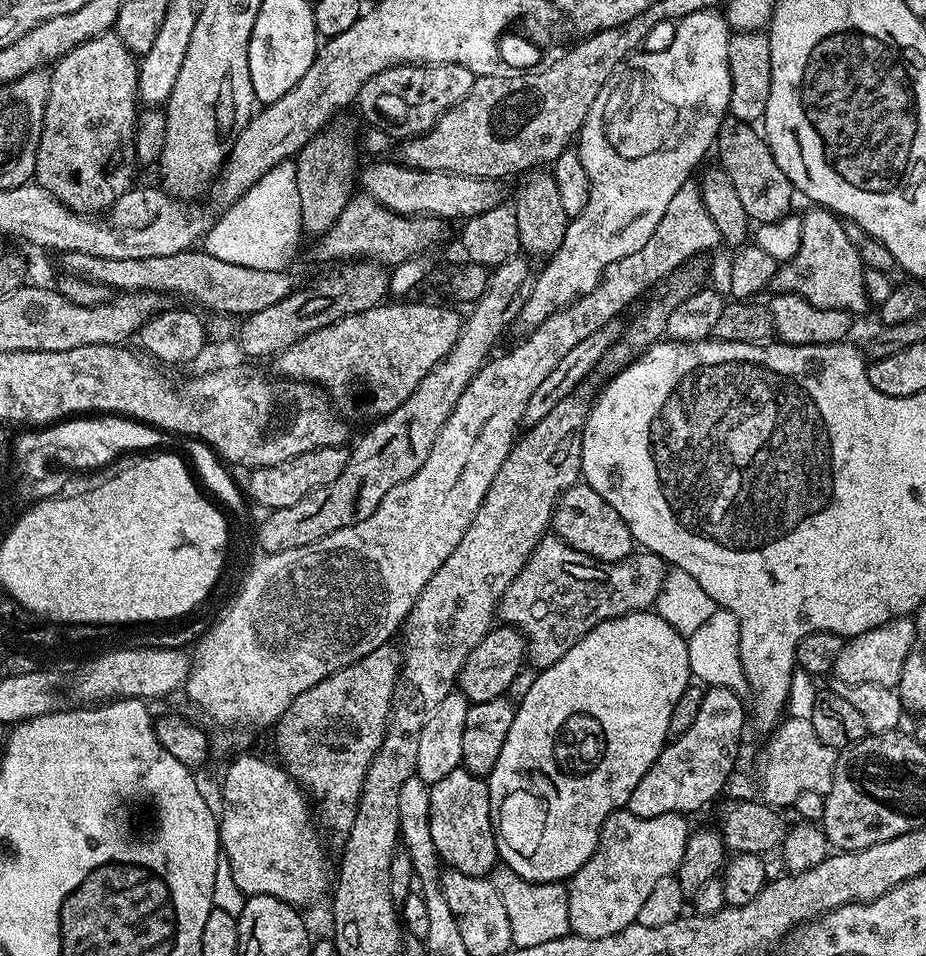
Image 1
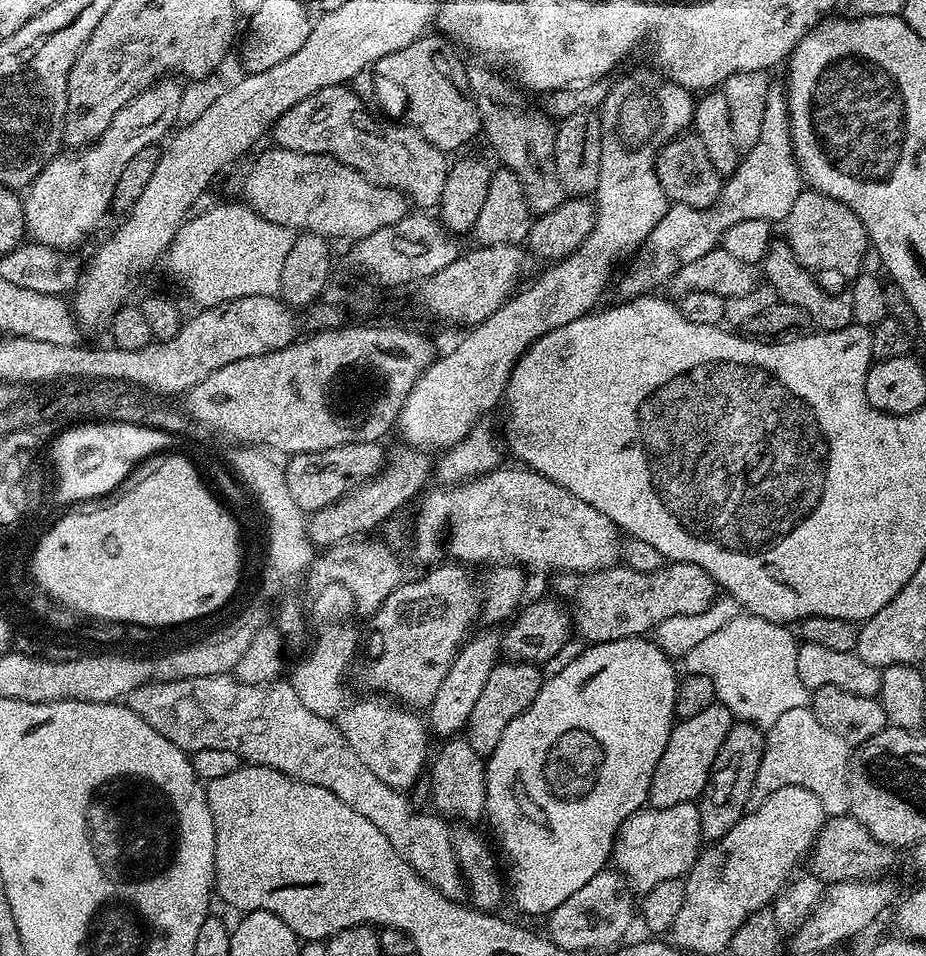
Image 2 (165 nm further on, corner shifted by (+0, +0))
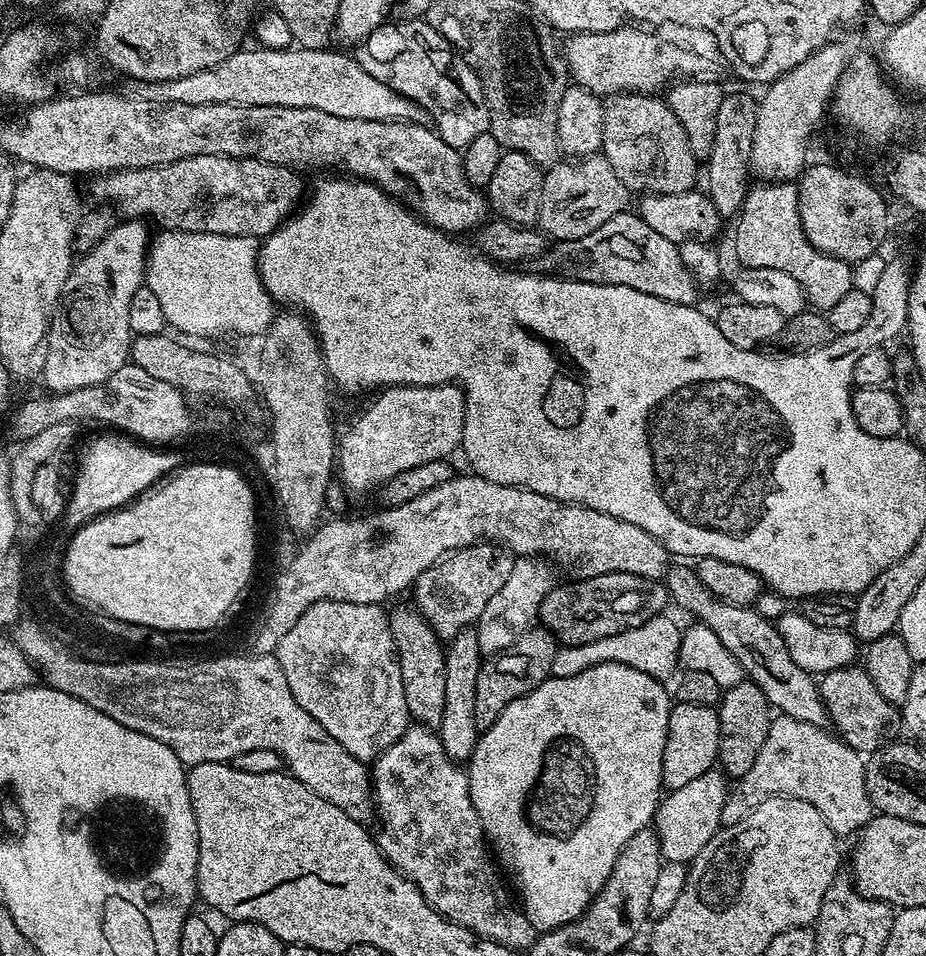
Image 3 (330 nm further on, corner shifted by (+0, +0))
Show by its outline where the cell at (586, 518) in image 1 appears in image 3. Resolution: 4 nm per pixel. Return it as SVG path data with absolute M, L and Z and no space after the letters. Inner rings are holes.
M676 562L669 567L666 587L671 603L673 605L677 604L682 611L689 612L693 616L691 618L693 621L706 625L710 630L714 630L714 634L718 634L718 640L726 646L726 650L730 650L730 654L734 654L734 658L739 662L745 677L751 680L753 684L757 684L762 690L762 694L766 694L769 705L779 715L798 718L800 722L806 722L815 728L827 729L830 721L826 706L820 697L819 683L814 679L813 673L802 670L794 662L794 658L790 658L790 650L786 650L786 642L782 642L782 634L776 629L775 623L771 619L768 621L762 613L755 612L757 610L755 607L743 608L737 604L722 602L714 594L710 594L710 590L706 590L706 586L702 586L699 571L693 565L691 568L688 564L691 563Z

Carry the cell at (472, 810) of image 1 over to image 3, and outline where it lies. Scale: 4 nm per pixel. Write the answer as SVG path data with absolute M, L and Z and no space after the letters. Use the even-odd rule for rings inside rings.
M474 630L458 633L453 640L447 641L444 653L446 666L446 707L442 709L442 722L438 735L442 750L457 762L471 760L476 743L480 741L481 729L474 722L474 690L478 686L478 674L482 657L478 650L478 634Z

